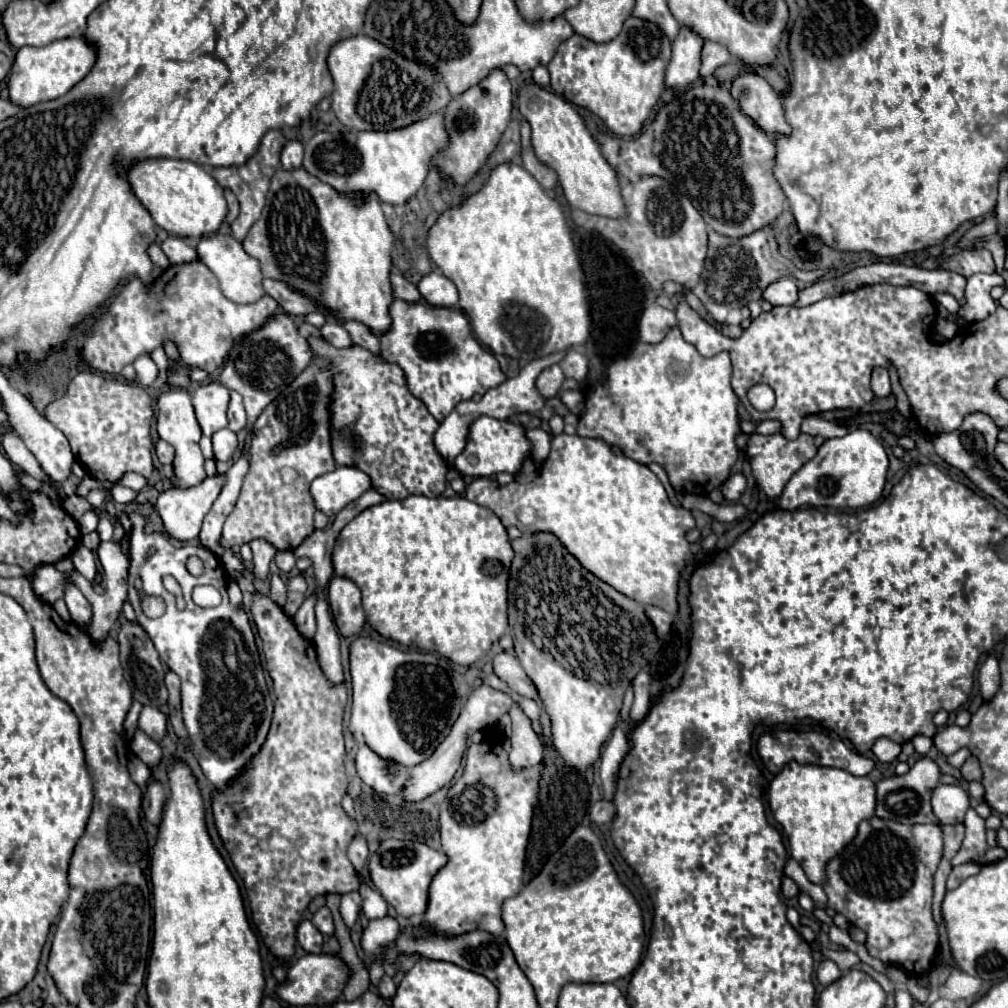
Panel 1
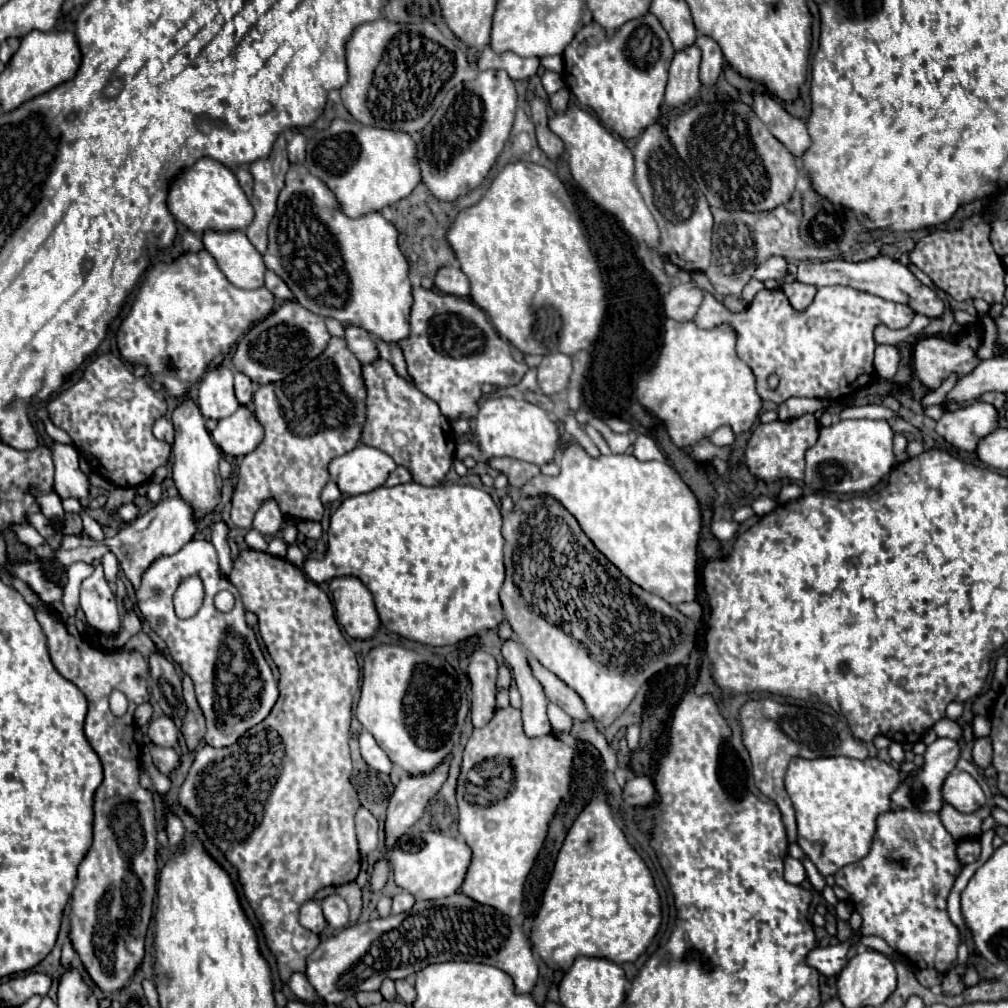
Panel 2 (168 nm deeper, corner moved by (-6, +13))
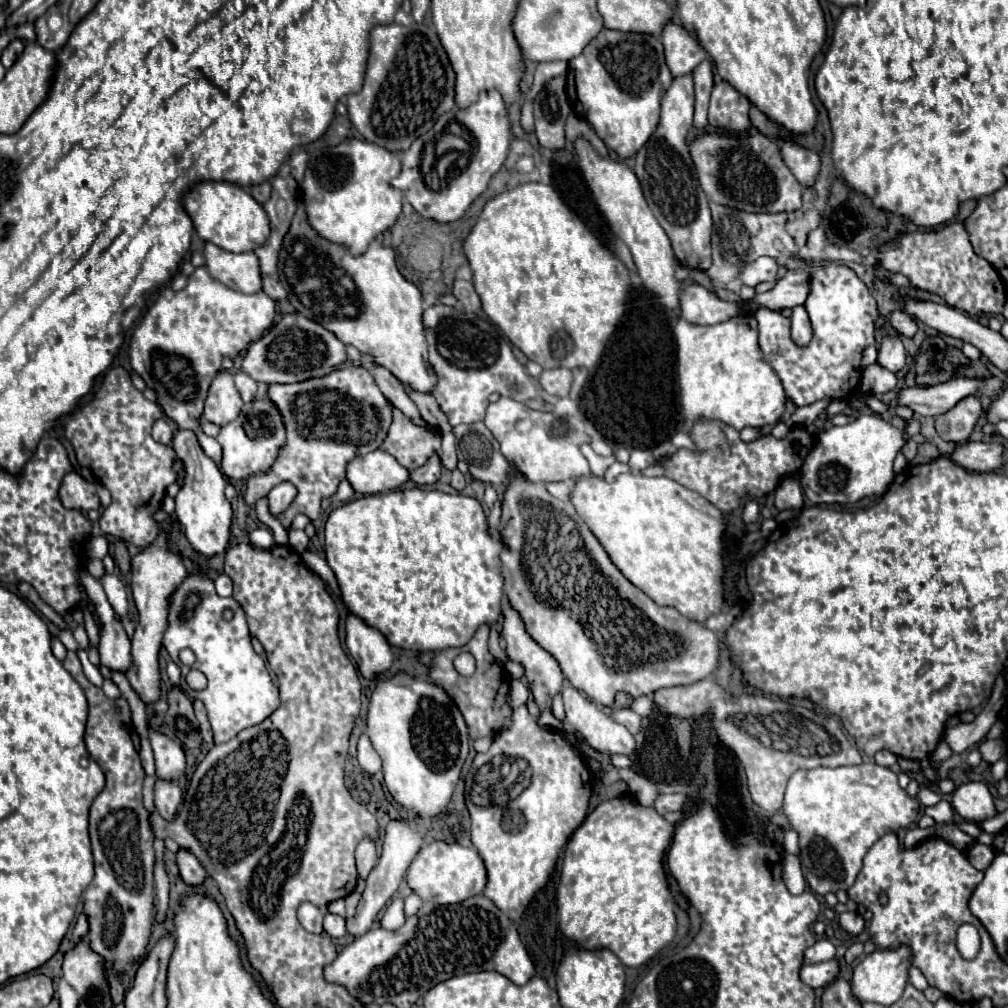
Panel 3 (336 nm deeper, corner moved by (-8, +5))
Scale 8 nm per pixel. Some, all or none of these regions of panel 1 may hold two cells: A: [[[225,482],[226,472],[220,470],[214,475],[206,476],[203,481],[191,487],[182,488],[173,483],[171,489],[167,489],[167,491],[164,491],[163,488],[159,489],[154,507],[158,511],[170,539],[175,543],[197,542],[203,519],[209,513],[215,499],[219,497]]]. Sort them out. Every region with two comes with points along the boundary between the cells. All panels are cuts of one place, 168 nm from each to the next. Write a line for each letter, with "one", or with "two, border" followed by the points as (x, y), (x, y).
A: one

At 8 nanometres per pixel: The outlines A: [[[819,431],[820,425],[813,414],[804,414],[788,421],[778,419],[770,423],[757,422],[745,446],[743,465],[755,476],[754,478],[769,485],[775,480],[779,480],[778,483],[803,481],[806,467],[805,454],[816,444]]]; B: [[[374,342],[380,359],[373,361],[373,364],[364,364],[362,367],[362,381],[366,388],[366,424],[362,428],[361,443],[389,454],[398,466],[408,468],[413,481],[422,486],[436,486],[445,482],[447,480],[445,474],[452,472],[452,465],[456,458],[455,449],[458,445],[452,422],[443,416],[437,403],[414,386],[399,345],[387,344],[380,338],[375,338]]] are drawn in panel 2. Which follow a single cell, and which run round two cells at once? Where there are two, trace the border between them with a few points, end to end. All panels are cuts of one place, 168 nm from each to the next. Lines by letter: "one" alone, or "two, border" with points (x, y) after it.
A: one
B: two, border (380, 359), (385, 359), (401, 377), (413, 383)

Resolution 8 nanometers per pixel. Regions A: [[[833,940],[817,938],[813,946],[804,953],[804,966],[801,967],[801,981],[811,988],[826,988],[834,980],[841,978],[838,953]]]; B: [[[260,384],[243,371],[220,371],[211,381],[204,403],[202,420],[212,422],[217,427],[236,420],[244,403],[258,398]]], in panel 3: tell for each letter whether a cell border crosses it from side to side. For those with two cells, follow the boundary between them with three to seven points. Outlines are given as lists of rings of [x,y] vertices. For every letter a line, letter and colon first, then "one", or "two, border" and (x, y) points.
A: two, border (837, 956), (816, 963), (804, 963)
B: two, border (233, 372), (234, 385), (239, 397), (244, 402)

